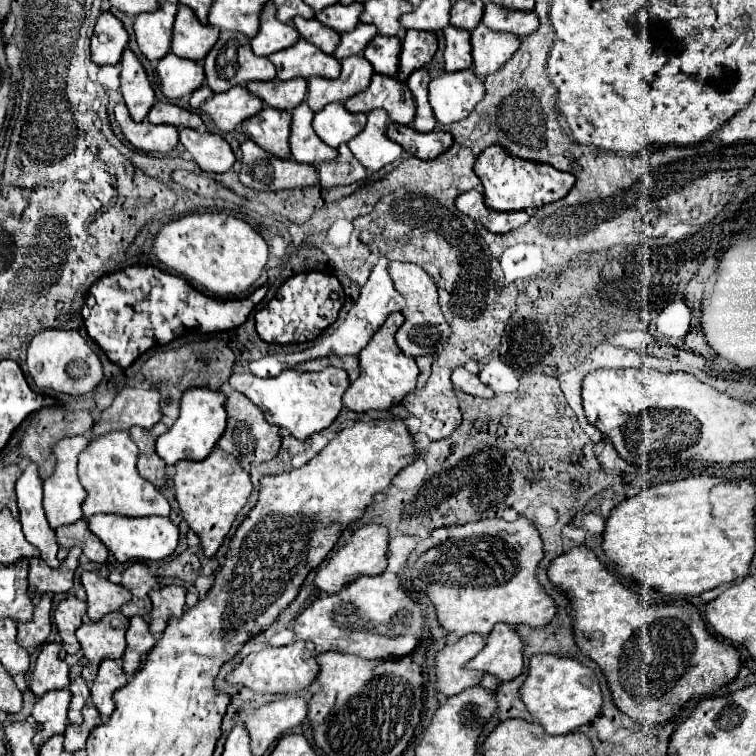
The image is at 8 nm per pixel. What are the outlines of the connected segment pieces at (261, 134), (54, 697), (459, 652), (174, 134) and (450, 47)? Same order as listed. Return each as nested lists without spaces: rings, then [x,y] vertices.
[[[264,106],[250,120],[244,120],[242,126],[246,136],[264,150],[272,152],[278,158],[290,158],[290,146],[288,146],[290,122],[292,122],[290,112]]]
[[[52,690],[46,692],[42,698],[38,698],[38,702],[34,704],[32,710],[32,718],[42,724],[42,732],[46,738],[52,738],[54,734],[64,734],[66,726],[68,726],[68,718],[66,718],[66,710],[70,704],[70,692],[64,690]]]
[[[468,634],[462,636],[456,644],[444,646],[436,658],[436,690],[444,696],[454,696],[460,694],[466,688],[478,686],[480,678],[484,676],[482,672],[476,670],[466,670],[464,664],[474,658],[482,646],[486,644],[486,638],[480,634]]]
[[[116,104],[114,106],[114,116],[116,116],[116,122],[122,128],[122,134],[138,150],[166,154],[166,152],[172,152],[178,146],[178,130],[176,130],[176,126],[150,124],[148,120],[134,122],[130,118],[130,114],[128,114],[126,104]]]
[[[448,26],[444,30],[446,36],[446,50],[444,50],[444,62],[446,72],[458,72],[472,66],[472,54],[470,54],[470,32],[462,28]]]

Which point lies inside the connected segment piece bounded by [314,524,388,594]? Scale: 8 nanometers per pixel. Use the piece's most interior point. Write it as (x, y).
(365, 554)

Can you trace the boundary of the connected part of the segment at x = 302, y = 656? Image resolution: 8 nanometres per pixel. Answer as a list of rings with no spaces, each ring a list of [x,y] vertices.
[[[294,642],[288,646],[280,646],[280,648],[266,646],[264,650],[246,656],[240,662],[240,666],[236,666],[234,672],[230,672],[226,676],[226,682],[250,688],[260,694],[296,694],[296,692],[308,688],[316,680],[318,672],[320,672],[320,668],[316,664],[314,644],[312,642]]]

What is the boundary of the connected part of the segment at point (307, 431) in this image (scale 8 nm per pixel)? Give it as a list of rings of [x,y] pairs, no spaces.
[[[290,368],[274,378],[258,378],[250,372],[236,372],[228,380],[228,388],[248,396],[264,412],[270,424],[290,430],[290,434],[298,440],[304,440],[314,432],[322,432],[336,420],[344,406],[342,396],[348,384],[350,380],[346,370],[338,368],[326,368],[322,372],[298,372]]]

